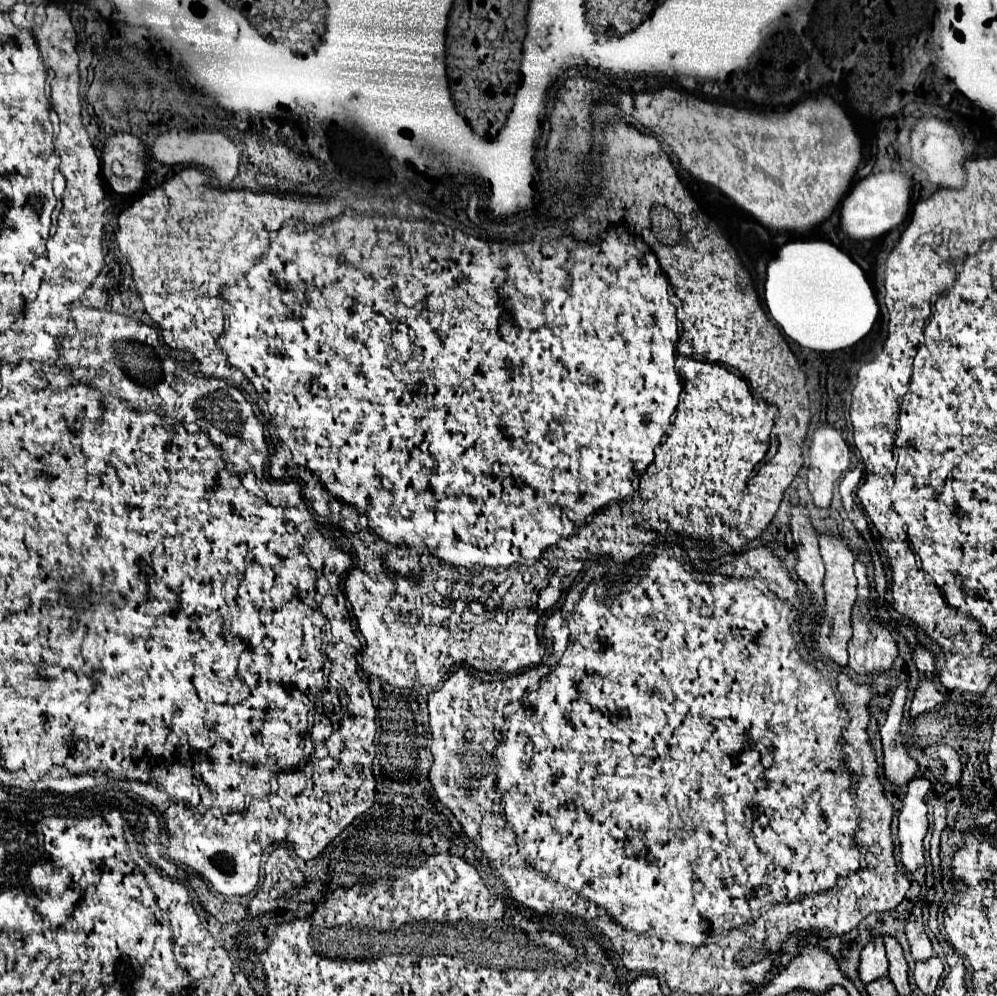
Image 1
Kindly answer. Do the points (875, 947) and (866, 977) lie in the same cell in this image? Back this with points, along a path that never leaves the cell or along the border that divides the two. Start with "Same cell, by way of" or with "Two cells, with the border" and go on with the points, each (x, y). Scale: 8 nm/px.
Same cell, by way of (871, 960)

